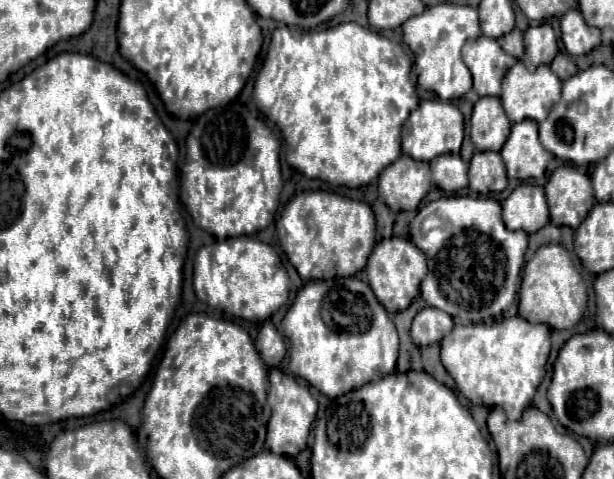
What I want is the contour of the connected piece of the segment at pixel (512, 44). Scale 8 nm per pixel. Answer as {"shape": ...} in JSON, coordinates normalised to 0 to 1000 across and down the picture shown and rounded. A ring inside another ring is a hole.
{"shape":[[[837,61],[837,65],[831,65],[827,73],[814,77],[814,81],[811,81],[811,90],[814,90],[814,98],[818,98],[827,115],[834,115],[834,119],[840,119],[840,123],[847,123],[847,119],[853,115],[850,65],[844,65],[844,61]]]}

